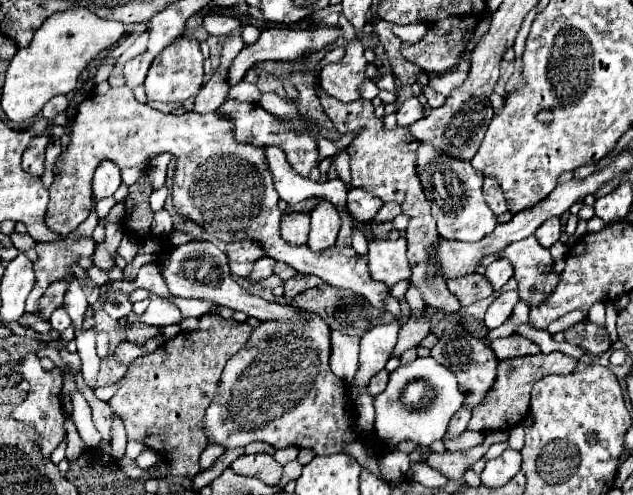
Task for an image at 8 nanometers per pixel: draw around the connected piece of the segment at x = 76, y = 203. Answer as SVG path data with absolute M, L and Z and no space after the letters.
M124 85L118 89L110 89L106 95L94 95L90 99L84 99L78 105L70 145L64 151L64 155L58 157L60 173L54 177L54 183L50 187L50 205L46 211L48 229L58 233L62 241L36 245L36 251L40 253L40 259L34 263L36 285L26 301L26 313L36 315L38 301L48 289L48 285L58 279L68 279L70 287L64 297L64 307L70 313L72 325L76 329L76 345L84 371L82 375L90 387L94 385L100 367L100 359L96 355L96 337L92 329L84 331L82 327L88 301L78 285L78 279L72 275L68 267L76 263L76 257L90 257L94 253L96 243L92 239L70 241L66 237L90 215L93 206L92 173L104 159L110 159L118 163L120 169L124 169L140 165L144 159L154 157L160 151L168 151L176 157L172 203L182 221L192 221L200 225L204 231L208 231L210 235L224 243L242 239L258 241L264 245L268 257L284 261L300 273L316 275L334 287L350 289L366 297L374 307L384 309L384 297L388 295L388 287L384 283L376 283L370 279L368 263L362 257L358 257L352 247L344 249L330 247L322 253L314 253L306 245L294 247L280 237L282 211L278 209L276 199L272 199L278 197L278 193L272 185L272 175L268 173L264 147L236 141L234 123L228 115L222 115L220 111L208 115L162 113L158 109L152 109L150 105L138 103L132 91Z

